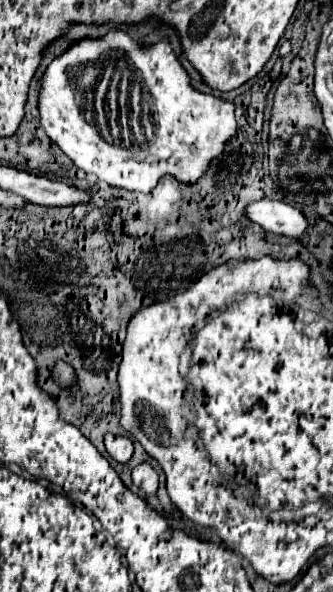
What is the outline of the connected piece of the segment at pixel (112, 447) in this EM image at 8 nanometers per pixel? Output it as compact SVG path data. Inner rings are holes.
M107 433L104 438L106 452L116 460L116 462L128 462L134 454L134 444L130 438L115 436Z

